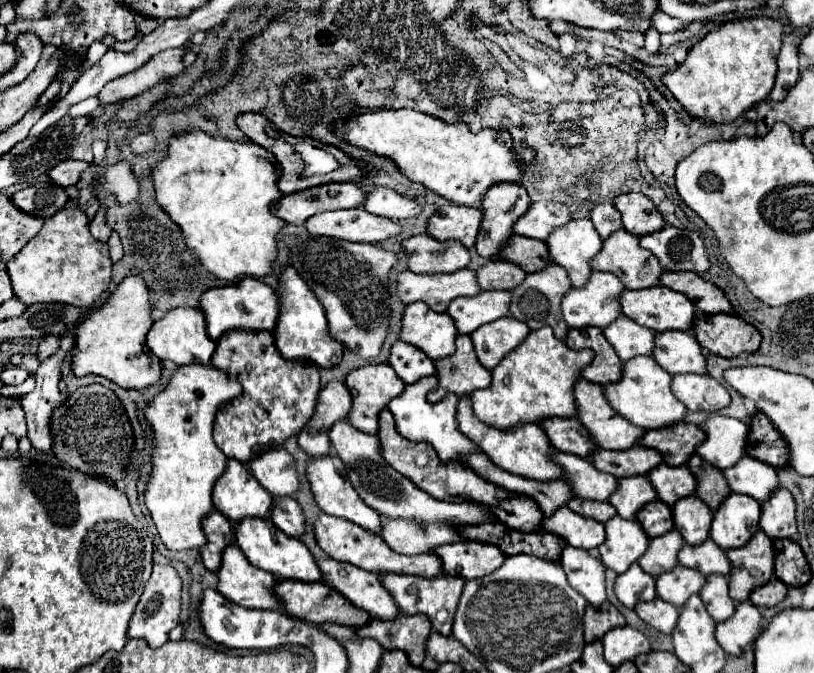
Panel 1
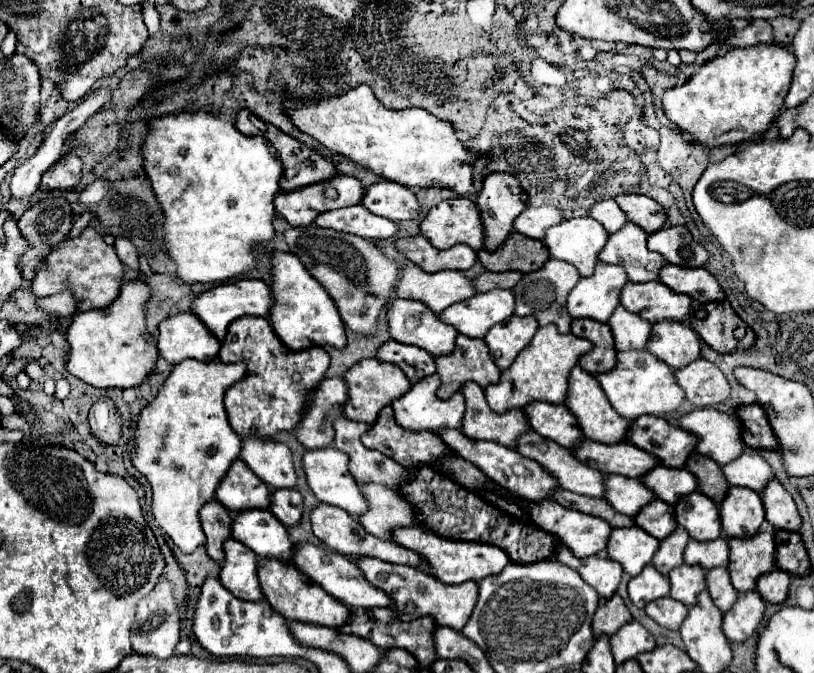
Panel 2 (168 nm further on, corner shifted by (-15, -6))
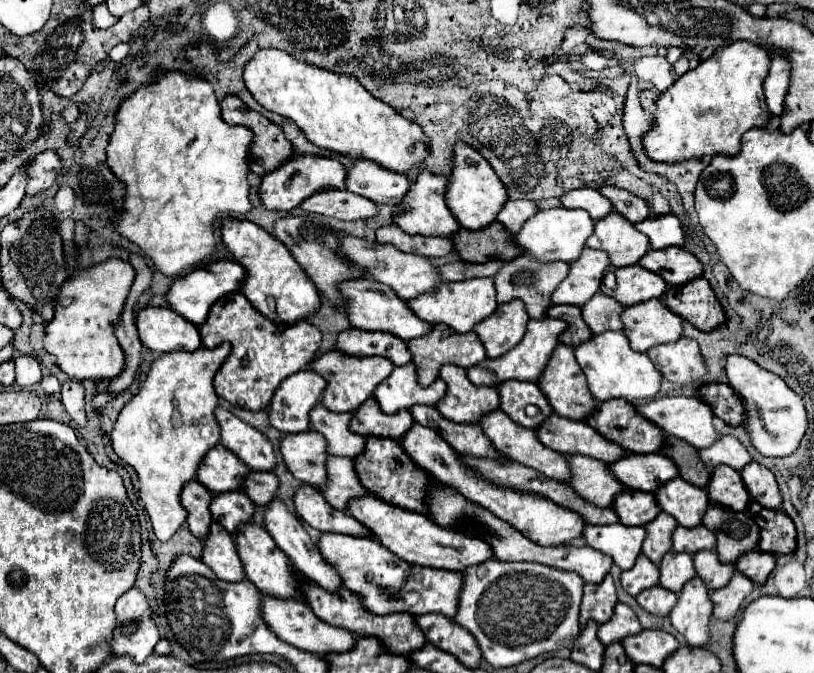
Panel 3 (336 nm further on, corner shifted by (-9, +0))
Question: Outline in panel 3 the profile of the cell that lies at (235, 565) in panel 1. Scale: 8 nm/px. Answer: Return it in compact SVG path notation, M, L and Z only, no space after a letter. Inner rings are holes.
M212 522L210 532L204 540L202 562L226 582L240 582L244 578L244 568L238 558L234 538L228 530L222 530L218 522Z

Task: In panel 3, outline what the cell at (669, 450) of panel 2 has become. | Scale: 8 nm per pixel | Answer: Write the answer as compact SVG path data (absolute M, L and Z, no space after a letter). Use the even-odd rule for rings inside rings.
M624 398L600 402L586 420L606 440L636 454L658 452L662 446L662 430L642 418Z

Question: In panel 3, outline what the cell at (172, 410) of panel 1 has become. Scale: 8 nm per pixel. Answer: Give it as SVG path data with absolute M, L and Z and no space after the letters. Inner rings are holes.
M222 342L222 346L212 350L198 348L194 352L176 350L160 354L152 362L138 394L122 408L110 432L114 452L138 474L140 498L160 542L170 540L186 524L180 490L196 476L204 454L220 440L220 426L214 416L218 396L212 378L228 354L230 342Z

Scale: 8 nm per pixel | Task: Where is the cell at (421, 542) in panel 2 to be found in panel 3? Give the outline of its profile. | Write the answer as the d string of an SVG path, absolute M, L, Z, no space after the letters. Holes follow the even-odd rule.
M368 494L366 498L354 498L354 502L350 502L346 510L360 524L364 524L384 548L388 548L392 554L410 564L462 572L472 564L480 564L492 558L490 546L486 546L486 542L482 542L480 538L472 538L462 532L442 528L434 524L430 518L426 518L426 514L410 514L410 510L398 510L398 506L390 506L374 494Z

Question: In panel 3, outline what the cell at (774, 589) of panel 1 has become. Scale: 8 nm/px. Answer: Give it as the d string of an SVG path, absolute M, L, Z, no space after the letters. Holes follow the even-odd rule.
M752 550L750 554L738 558L738 562L734 562L736 570L744 576L748 576L754 584L764 584L768 574L774 570L776 566L776 558L770 552L762 552L762 550Z

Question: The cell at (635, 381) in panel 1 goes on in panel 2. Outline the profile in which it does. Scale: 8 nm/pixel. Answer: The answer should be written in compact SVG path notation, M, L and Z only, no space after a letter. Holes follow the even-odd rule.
M648 350L618 352L618 364L614 366L614 370L598 374L598 382L606 392L612 408L628 420L676 412L686 398L684 390L676 384L674 372L662 360L656 360Z

